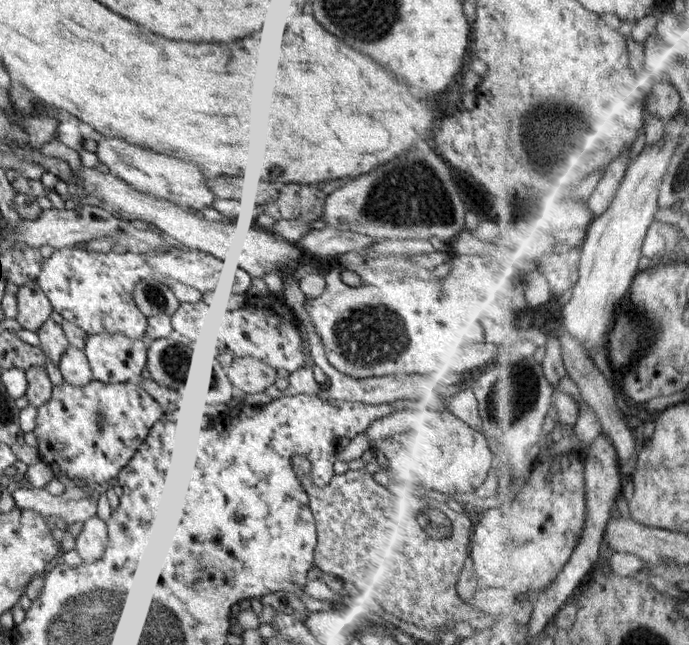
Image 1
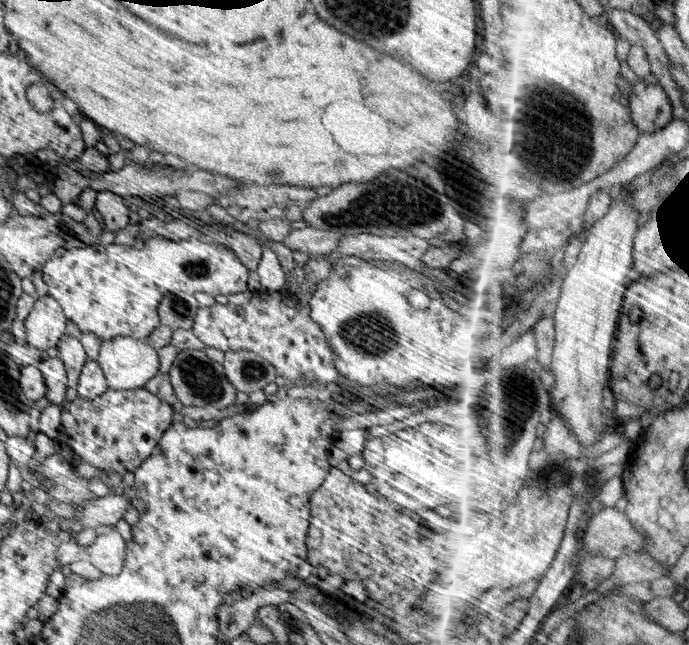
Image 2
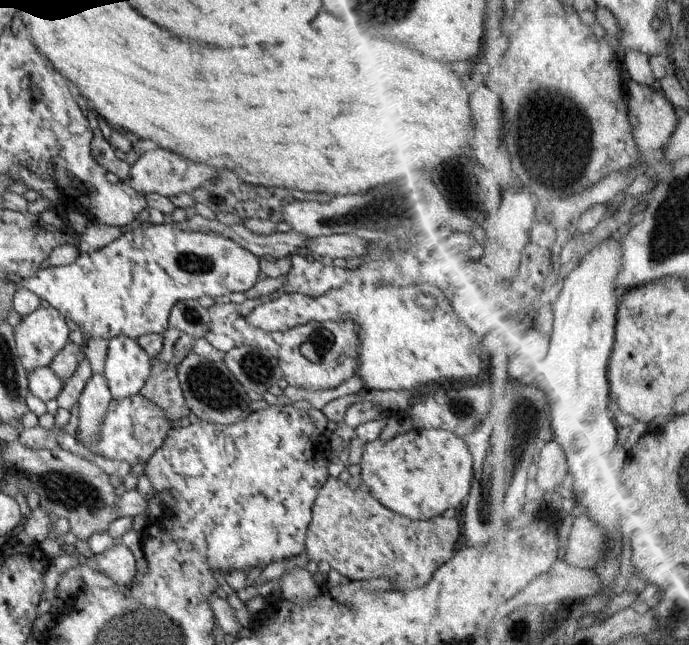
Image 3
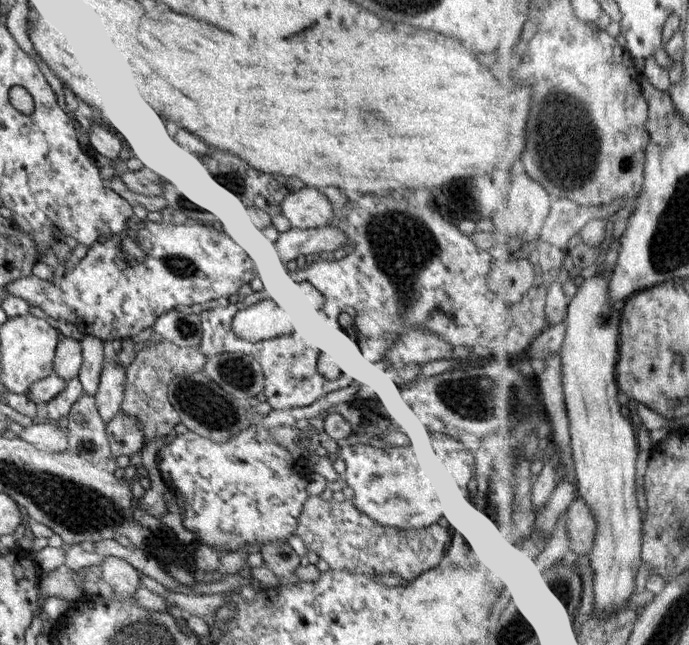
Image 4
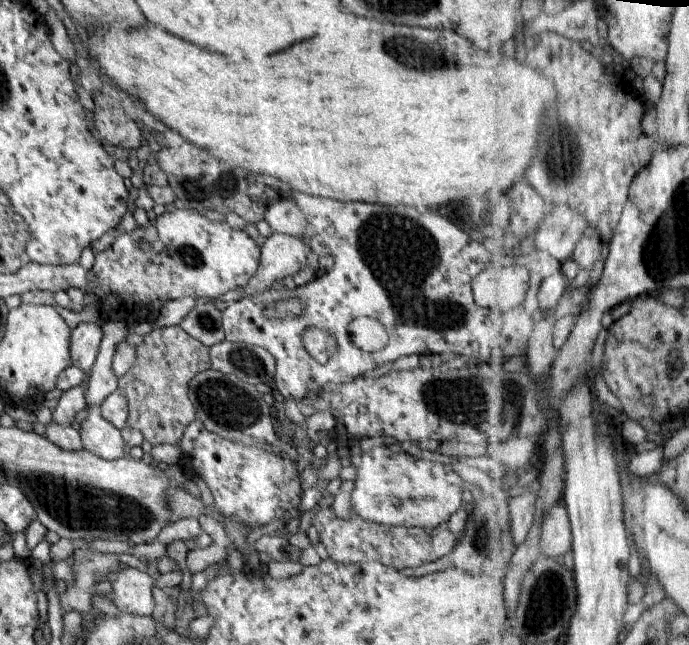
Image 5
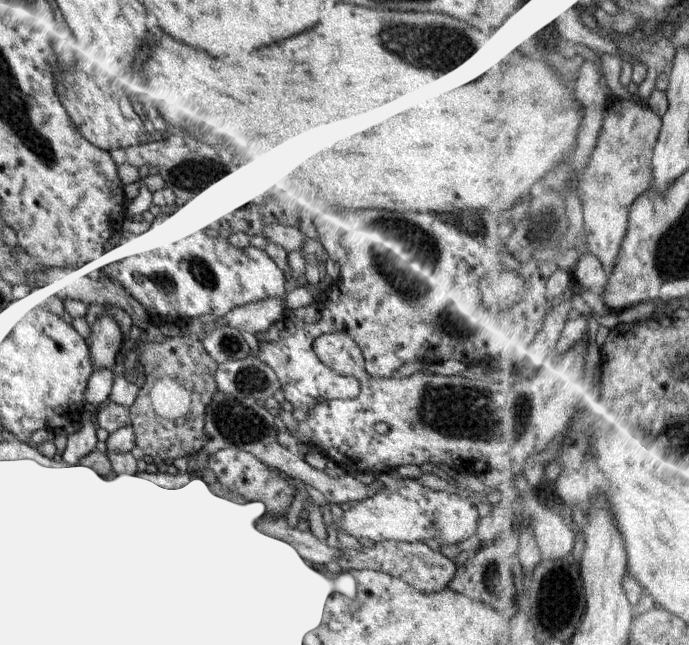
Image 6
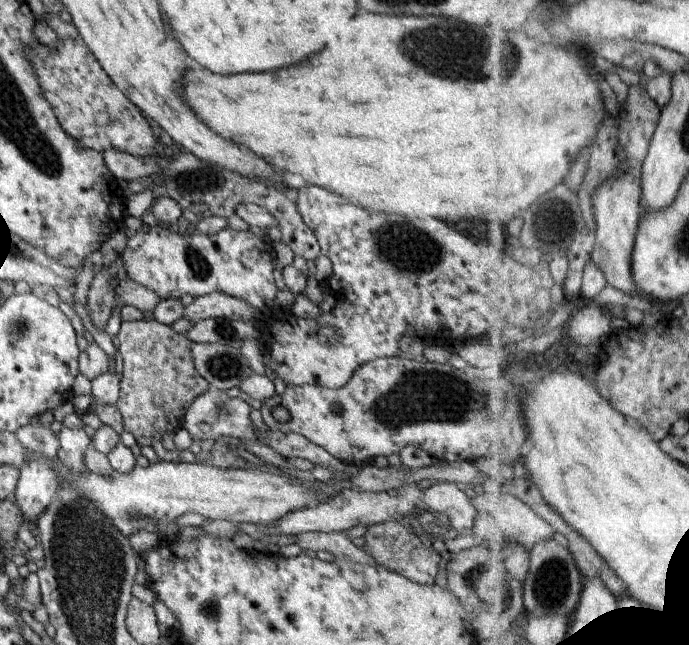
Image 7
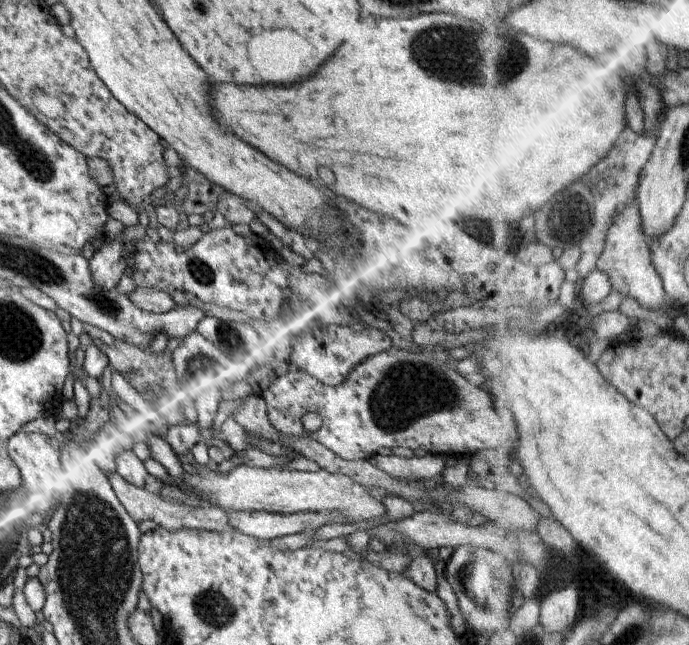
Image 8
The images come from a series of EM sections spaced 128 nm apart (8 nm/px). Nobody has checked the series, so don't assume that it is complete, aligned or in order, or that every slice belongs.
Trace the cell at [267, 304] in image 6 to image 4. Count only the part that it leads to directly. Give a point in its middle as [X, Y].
[296, 245]

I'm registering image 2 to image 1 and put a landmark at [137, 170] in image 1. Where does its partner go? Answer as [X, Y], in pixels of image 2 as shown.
[149, 172]

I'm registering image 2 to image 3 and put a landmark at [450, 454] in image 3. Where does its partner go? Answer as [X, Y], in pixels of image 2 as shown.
[448, 455]

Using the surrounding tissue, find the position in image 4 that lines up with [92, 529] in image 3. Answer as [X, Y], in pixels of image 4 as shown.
[85, 529]

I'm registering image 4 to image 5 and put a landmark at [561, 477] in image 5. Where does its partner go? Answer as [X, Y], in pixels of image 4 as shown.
[573, 468]

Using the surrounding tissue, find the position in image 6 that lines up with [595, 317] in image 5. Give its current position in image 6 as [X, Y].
[596, 322]

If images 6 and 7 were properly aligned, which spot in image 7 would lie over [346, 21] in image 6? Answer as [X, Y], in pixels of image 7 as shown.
[355, 30]

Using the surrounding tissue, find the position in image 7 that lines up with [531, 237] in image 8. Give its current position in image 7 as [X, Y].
[526, 241]

